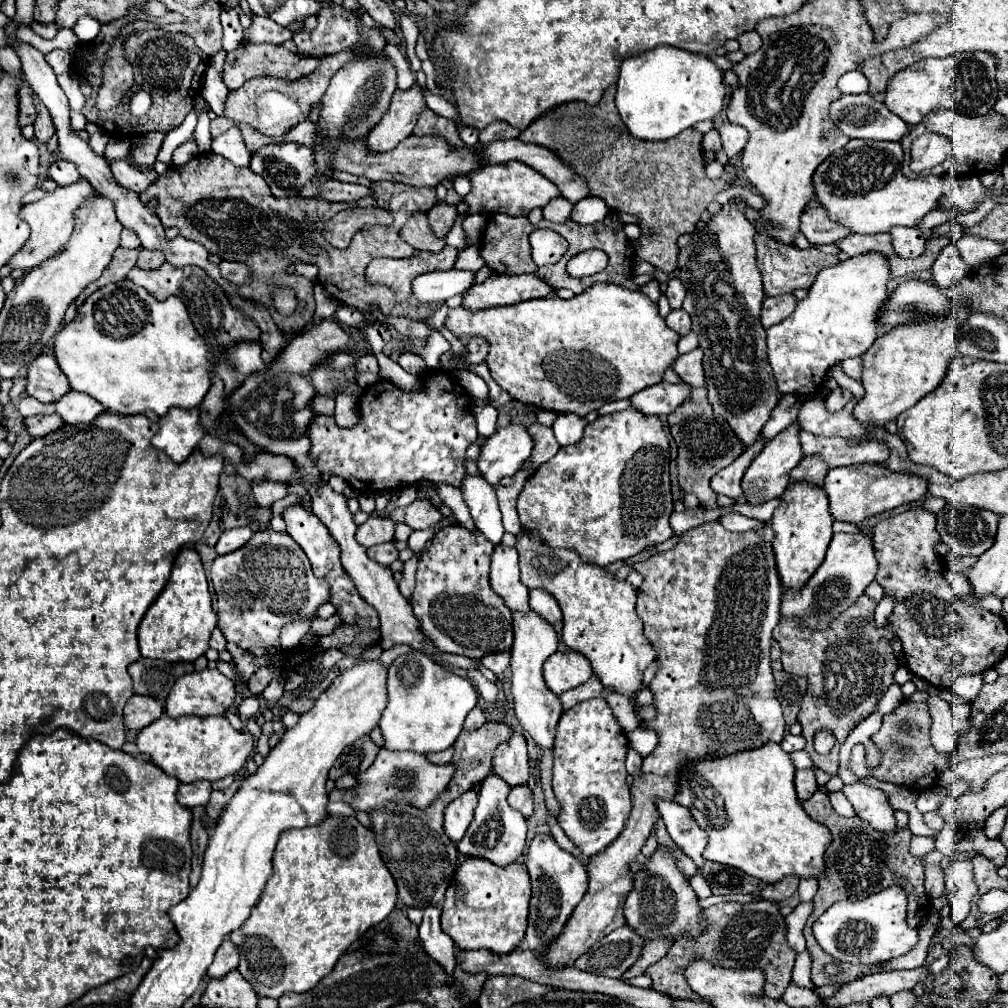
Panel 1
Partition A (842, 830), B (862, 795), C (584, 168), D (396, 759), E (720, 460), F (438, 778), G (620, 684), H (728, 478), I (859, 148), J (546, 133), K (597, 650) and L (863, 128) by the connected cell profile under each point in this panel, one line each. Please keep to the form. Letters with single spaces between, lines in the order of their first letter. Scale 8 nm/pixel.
A
B
C J
D F
E
G K
H
I
L

